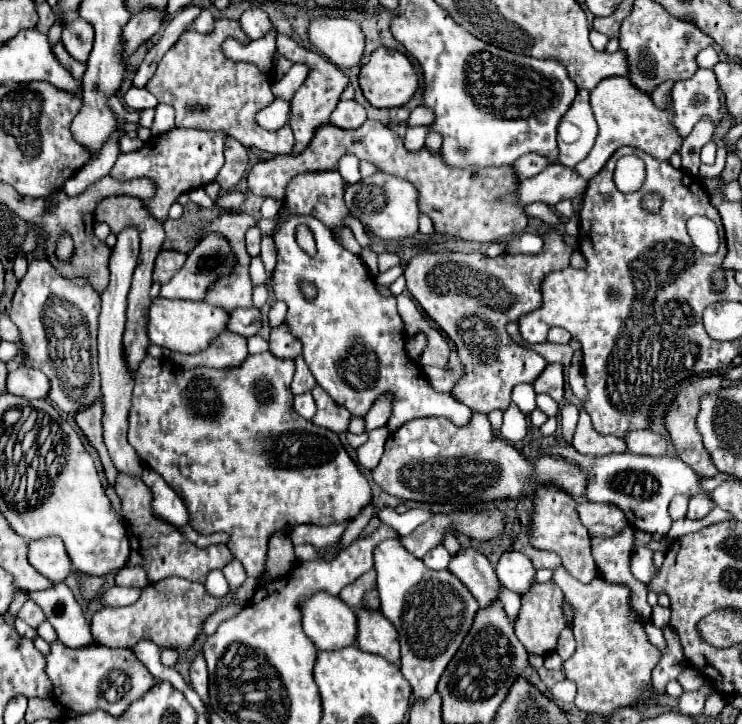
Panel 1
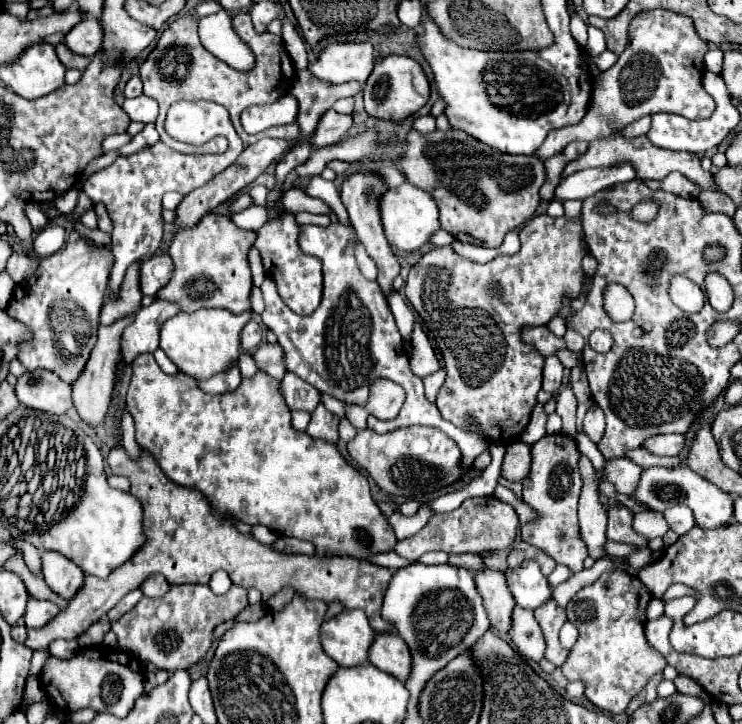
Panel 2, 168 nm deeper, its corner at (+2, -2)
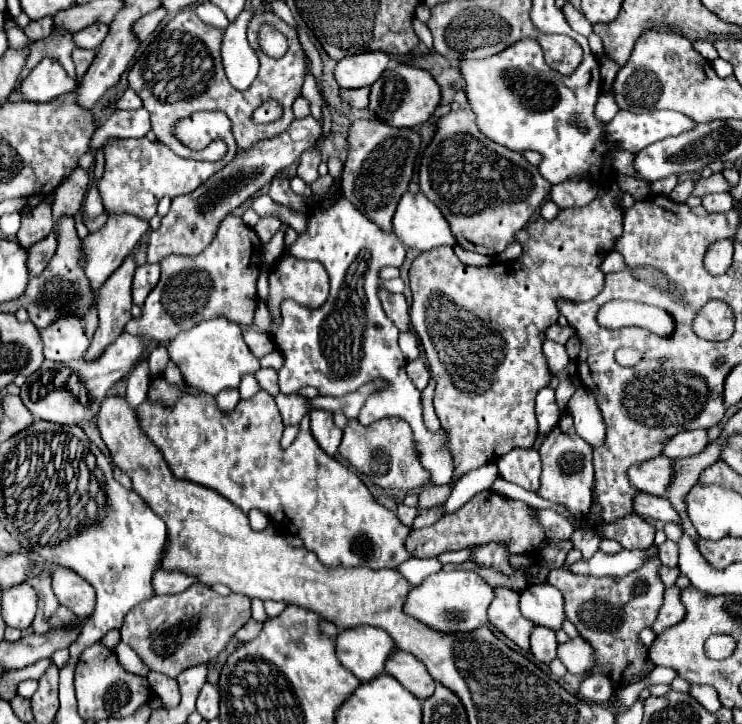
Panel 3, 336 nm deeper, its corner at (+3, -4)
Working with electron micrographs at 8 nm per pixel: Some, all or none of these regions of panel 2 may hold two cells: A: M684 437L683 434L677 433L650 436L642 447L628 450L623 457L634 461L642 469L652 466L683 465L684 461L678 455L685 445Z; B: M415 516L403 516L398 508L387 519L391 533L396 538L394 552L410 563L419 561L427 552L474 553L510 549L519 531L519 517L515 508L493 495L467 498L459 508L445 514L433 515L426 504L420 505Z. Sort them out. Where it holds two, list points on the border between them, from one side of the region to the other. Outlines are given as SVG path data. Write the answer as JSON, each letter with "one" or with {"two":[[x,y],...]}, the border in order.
{"A":{"two":[[642,447],[656,455],[677,457]]},"B":{"two":[[433,516],[415,533],[397,541]]}}

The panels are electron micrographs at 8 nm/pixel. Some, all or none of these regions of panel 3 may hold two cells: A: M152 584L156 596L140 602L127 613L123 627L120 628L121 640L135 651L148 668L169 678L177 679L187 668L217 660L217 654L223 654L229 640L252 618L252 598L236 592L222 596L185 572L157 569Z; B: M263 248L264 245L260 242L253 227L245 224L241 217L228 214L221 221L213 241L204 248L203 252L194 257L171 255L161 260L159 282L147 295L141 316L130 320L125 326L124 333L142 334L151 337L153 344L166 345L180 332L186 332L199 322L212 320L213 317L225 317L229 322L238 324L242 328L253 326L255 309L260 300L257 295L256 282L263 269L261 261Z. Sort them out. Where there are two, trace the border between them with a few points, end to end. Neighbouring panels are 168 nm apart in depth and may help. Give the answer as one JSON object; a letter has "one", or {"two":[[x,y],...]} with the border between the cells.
{"A":{"two":[[197,582],[177,593],[156,595]]},"B":"one"}

